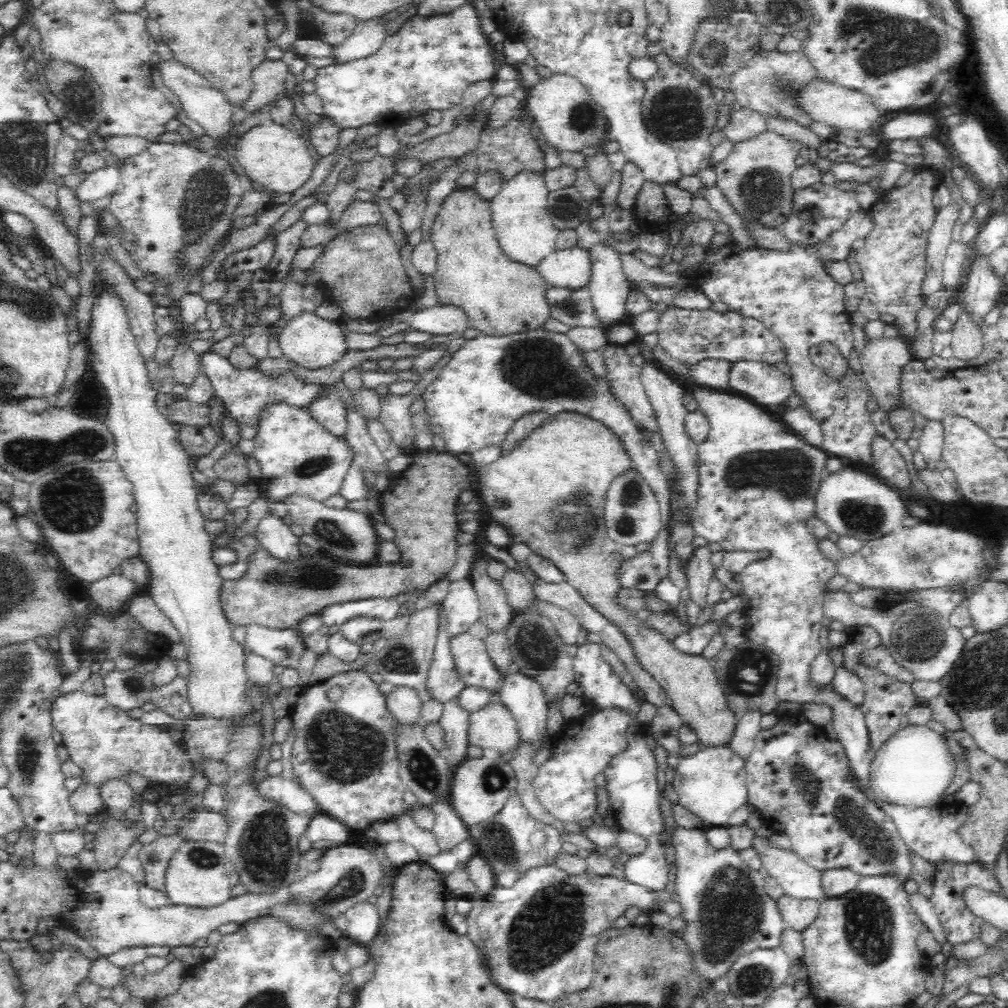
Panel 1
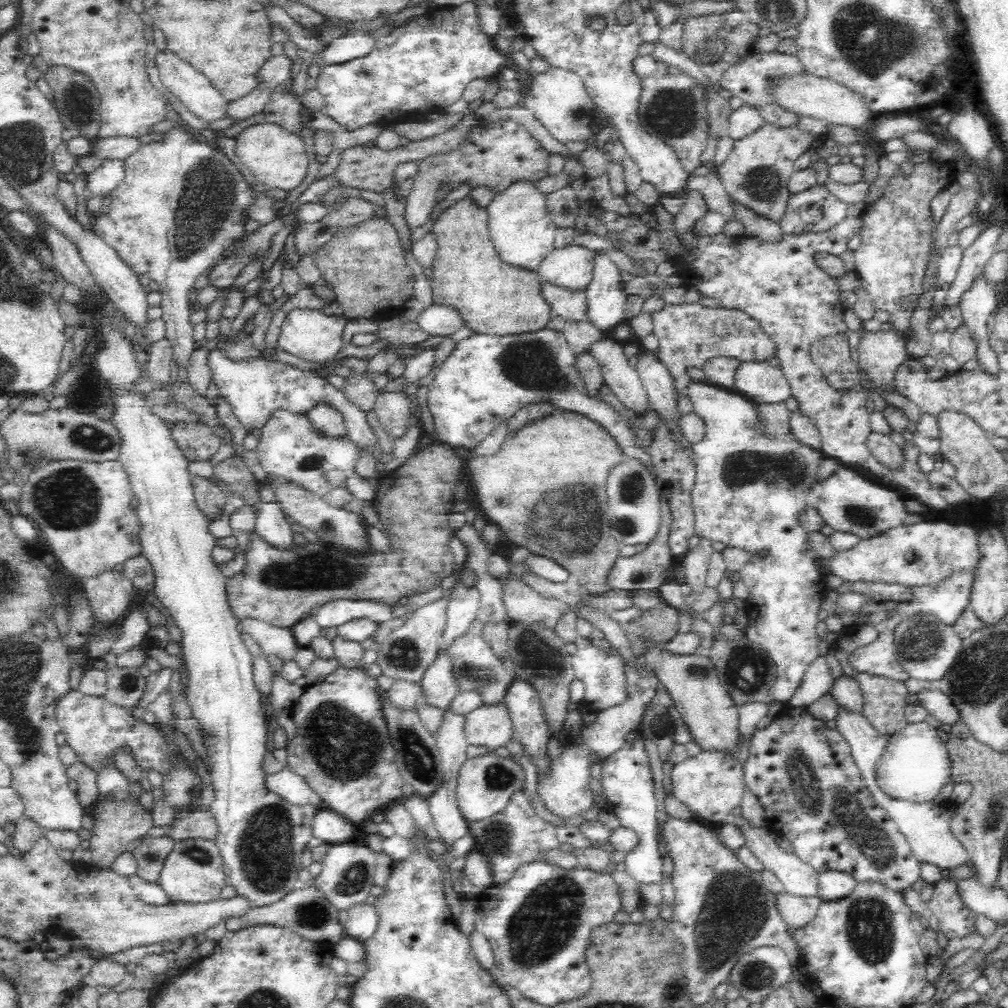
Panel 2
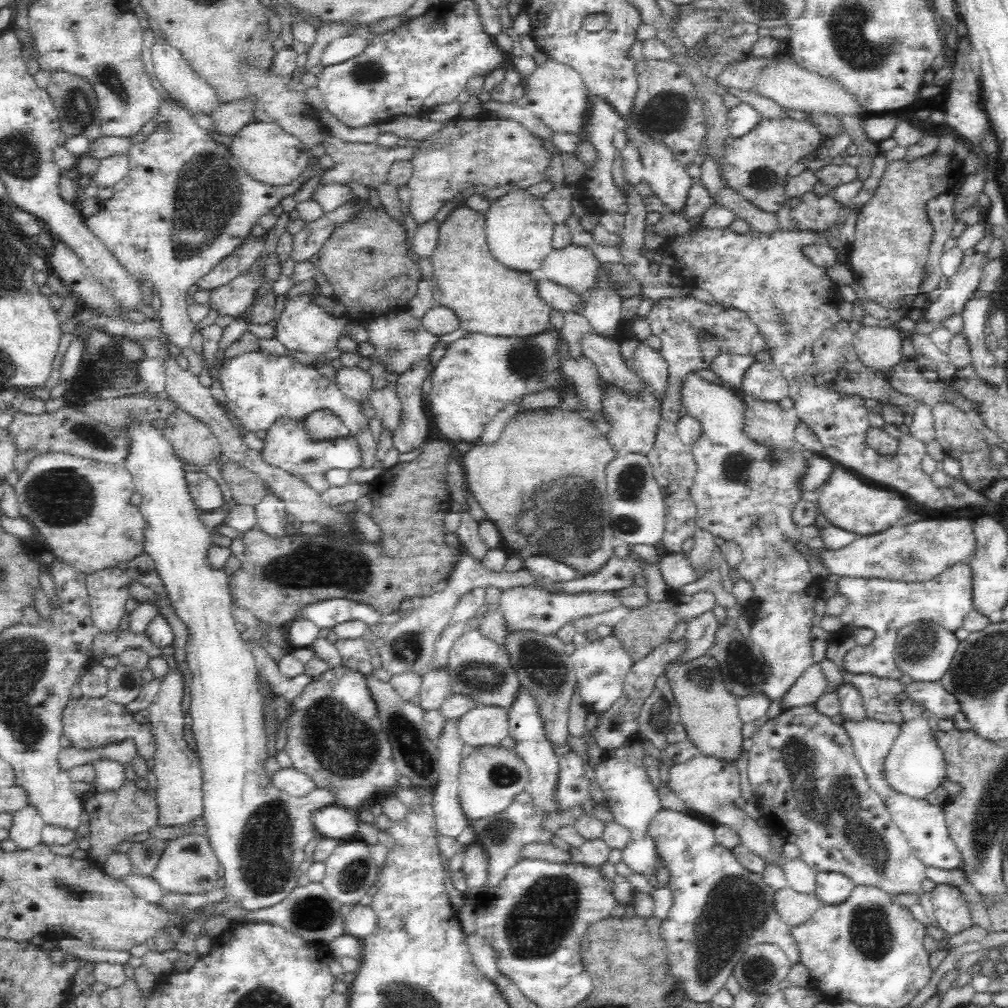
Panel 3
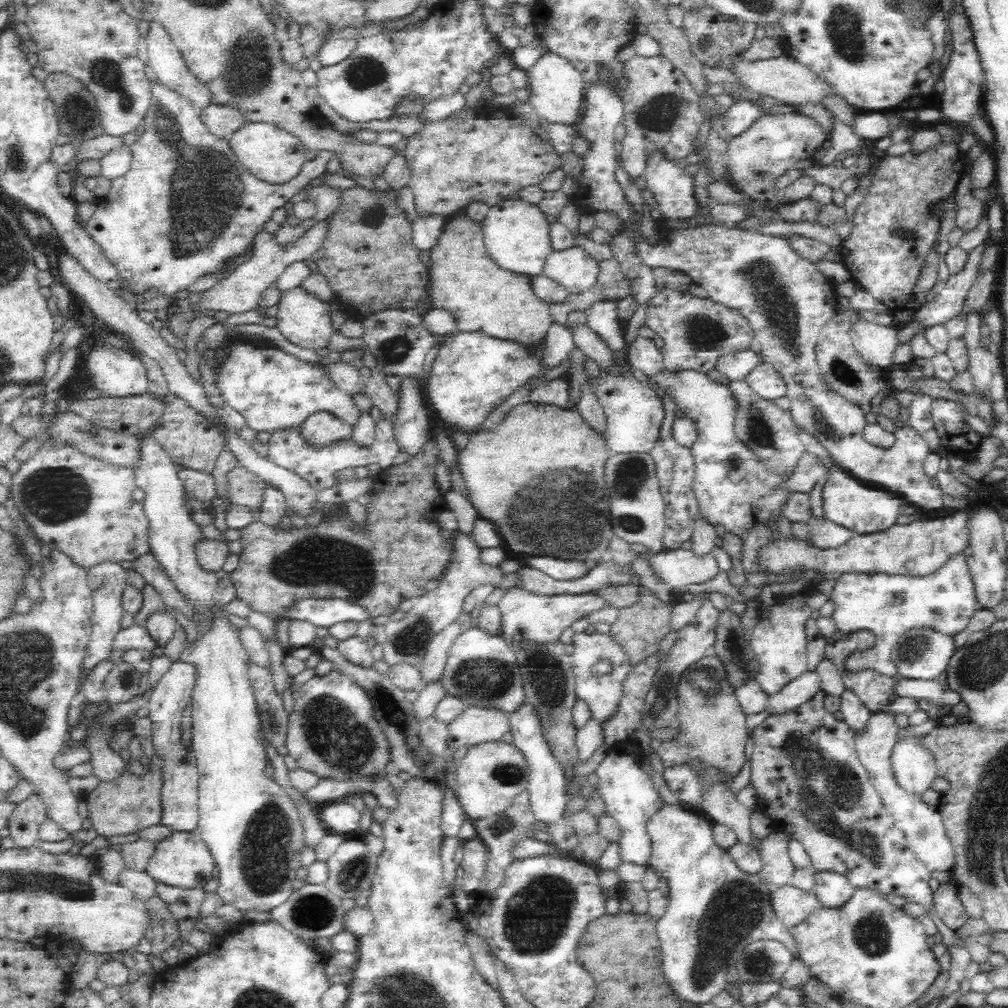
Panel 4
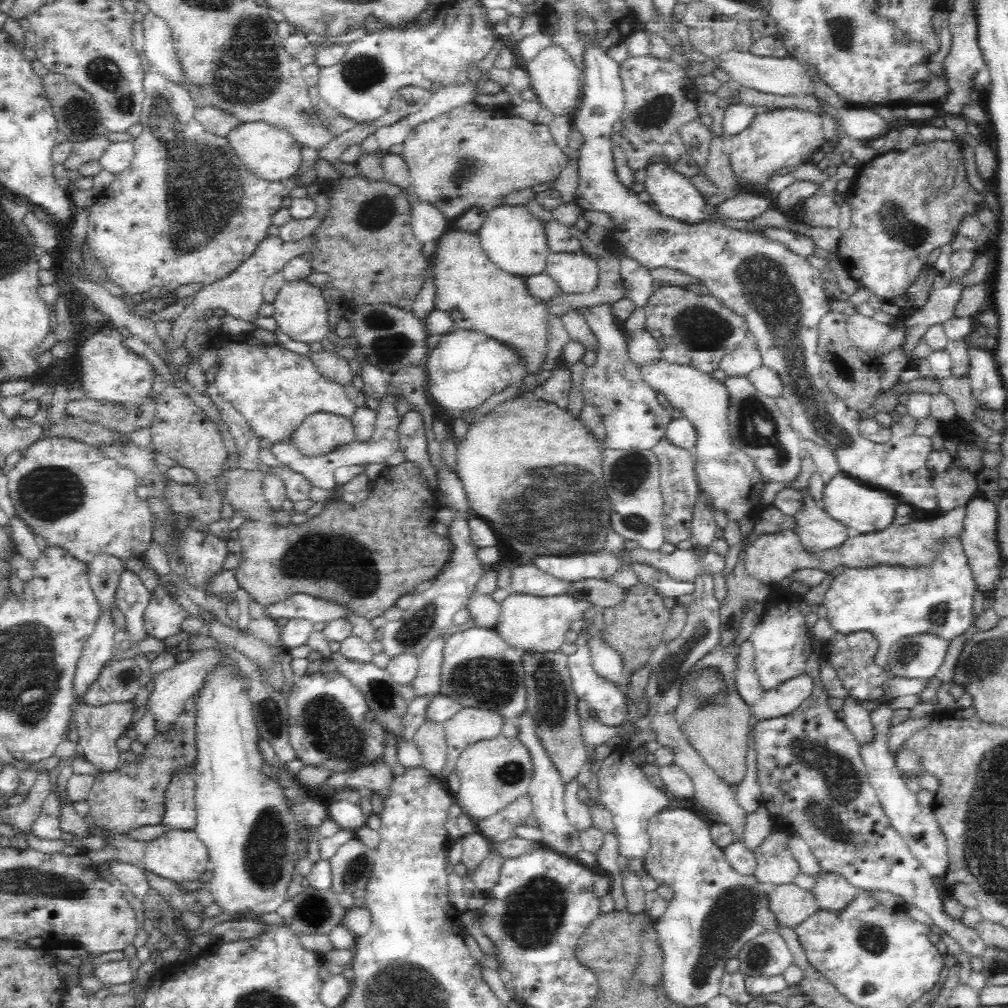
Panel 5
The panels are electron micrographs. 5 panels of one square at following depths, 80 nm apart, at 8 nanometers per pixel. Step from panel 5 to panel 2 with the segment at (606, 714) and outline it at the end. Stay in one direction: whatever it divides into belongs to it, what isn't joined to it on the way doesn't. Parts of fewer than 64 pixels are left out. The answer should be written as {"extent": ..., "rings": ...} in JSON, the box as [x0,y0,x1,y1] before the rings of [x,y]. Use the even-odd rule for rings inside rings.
{"extent":[571,635,629,712],"rings":[[[580,635],[575,636],[574,643],[577,650],[571,655],[571,661],[575,670],[576,682],[585,687],[583,698],[585,708],[591,712],[597,712],[622,702],[626,698],[625,672],[629,666],[624,655],[618,651],[618,647],[612,646],[610,650],[602,650],[591,643],[591,639],[582,638]]]}

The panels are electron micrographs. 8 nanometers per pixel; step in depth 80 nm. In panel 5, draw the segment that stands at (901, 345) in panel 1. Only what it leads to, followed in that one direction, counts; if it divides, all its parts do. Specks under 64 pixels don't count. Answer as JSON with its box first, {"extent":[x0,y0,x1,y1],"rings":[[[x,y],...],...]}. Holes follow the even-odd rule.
{"extent":[845,311,891,359],"rings":[[[858,311],[850,316],[845,315],[845,327],[857,347],[876,359],[881,355],[879,351],[891,330],[888,324],[877,322]]]}

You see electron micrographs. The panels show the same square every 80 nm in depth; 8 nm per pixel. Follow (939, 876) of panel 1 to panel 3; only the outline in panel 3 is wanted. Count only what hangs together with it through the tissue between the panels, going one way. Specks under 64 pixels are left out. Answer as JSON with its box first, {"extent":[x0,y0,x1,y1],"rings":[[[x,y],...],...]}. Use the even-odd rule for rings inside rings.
{"extent":[931,885,973,935],"rings":[[[937,885],[931,893],[933,912],[944,932],[953,935],[973,925],[963,893],[956,886]]]}

